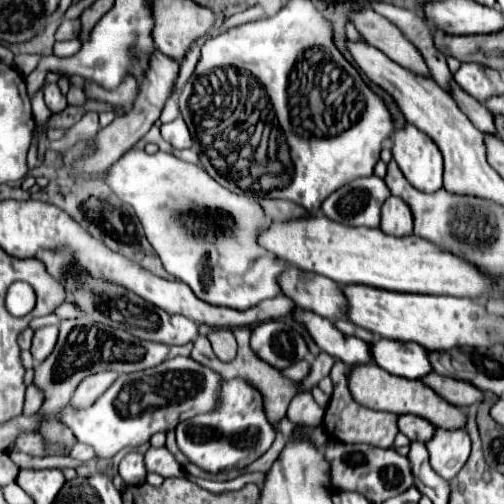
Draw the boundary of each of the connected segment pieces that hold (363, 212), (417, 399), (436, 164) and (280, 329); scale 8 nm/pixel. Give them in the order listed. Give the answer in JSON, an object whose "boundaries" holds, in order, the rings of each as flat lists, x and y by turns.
{"boundaries":[[[372,175,356,179,334,191,324,203,322,213,342,225,380,225,380,209,390,197,384,179]],[[372,363,350,367,348,389,350,389,352,397,356,399,356,403,370,407,370,409,376,409,376,411,390,411,390,413,398,413,398,415,402,415,402,413,420,415,436,427,464,427,464,423,466,423,466,415,458,407,448,405,442,397,438,397,422,381,390,375,388,371,372,365]],[[406,123,392,133,392,157,404,177,420,191,432,193,443,187,443,157,436,143]],[[264,321,258,327,254,327,250,337,250,347,262,361,266,361,272,367,288,367,292,361,304,359,308,355,308,347,302,335,292,325,286,325,284,321]]]}

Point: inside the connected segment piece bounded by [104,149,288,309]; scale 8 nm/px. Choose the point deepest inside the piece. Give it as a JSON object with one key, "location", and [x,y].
{"location":[216,255]}

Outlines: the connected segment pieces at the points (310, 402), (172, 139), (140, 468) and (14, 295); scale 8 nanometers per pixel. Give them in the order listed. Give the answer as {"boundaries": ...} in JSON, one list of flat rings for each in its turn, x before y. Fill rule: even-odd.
{"boundaries":[[[298,393,288,407,288,419,300,425,322,425,324,411,318,407,310,393]],[[176,117,170,123,164,123,162,125,162,137,174,149,188,149,188,147,192,147,192,137,190,137,190,131,188,131,188,127,186,127,182,117]],[[128,453,118,467,120,477,128,485,142,485,146,481,146,471,144,471,144,457,140,453]],[[14,283,10,289,8,289,8,295,6,295,6,309,16,315,16,317,24,317,26,313,30,313,34,309,34,303,36,303,36,295,32,291,30,285,26,283]]]}

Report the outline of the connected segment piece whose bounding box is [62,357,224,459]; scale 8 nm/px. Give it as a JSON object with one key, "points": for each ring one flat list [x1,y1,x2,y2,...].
{"points":[[174,357,146,371,120,375,92,407,84,411,72,411,68,405,62,419,74,431,80,443,92,445,98,457,112,459,124,447,136,449,144,445,154,433,168,433,178,423,212,411,220,401,222,383,224,379,220,373,194,361,192,357]]}

